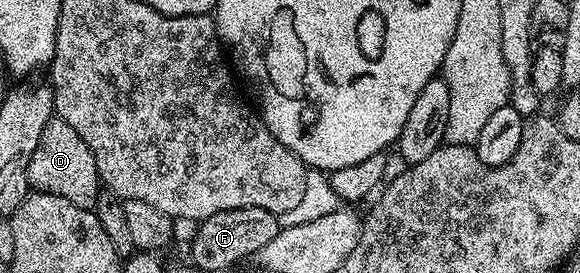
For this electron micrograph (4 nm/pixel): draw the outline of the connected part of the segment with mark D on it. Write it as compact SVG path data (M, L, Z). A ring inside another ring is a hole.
M53 116L46 127L42 127L38 147L34 147L34 155L30 155L28 184L35 192L62 195L62 199L70 199L70 203L83 209L92 209L96 196L102 191L100 172L96 170L90 147L86 147L86 139L58 116Z

